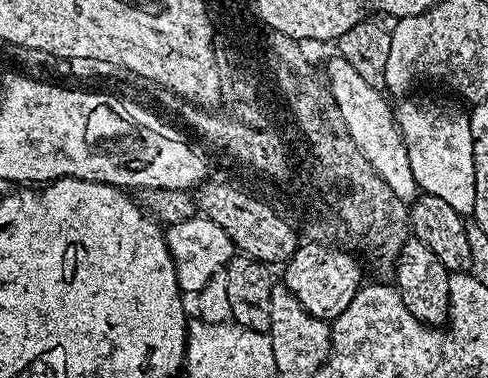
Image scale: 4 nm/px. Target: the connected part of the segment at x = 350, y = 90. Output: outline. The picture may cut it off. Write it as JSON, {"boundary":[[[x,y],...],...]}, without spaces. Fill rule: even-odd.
{"boundary":[[[331,56],[331,60],[326,64],[324,76],[332,98],[340,108],[352,142],[372,164],[373,170],[376,170],[376,174],[383,179],[387,188],[405,202],[409,201],[419,191],[419,187],[412,178],[412,166],[408,166],[408,150],[404,146],[402,131],[398,129],[395,109],[392,104],[390,108],[389,102],[385,100],[387,97],[379,89],[368,86],[368,82],[364,82],[364,78],[360,78],[360,74],[356,74],[356,70],[348,66],[343,56]]]}

